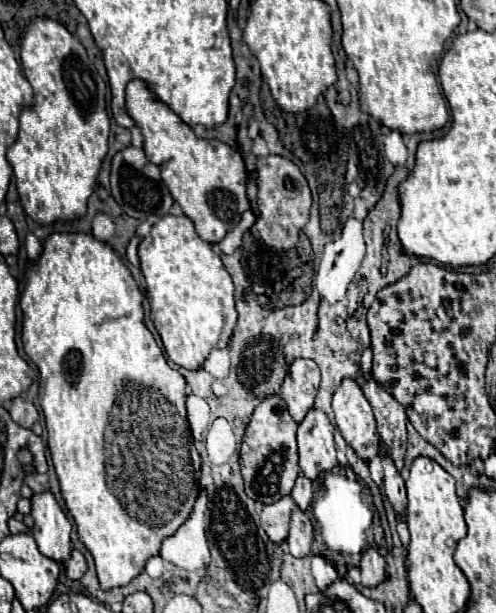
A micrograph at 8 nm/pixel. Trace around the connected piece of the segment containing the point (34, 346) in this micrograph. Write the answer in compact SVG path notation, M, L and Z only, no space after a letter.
M51 233L45 243L43 251L37 259L27 263L25 271L25 289L21 293L19 305L23 309L23 331L21 331L21 341L23 349L29 355L29 359L37 365L41 371L41 389L39 389L39 399L41 399L41 409L45 415L47 423L47 446L53 457L53 465L57 471L57 479L61 483L61 495L65 499L65 505L69 513L75 519L79 539L83 545L91 551L97 567L97 577L99 585L103 589L127 585L133 577L137 577L145 561L151 555L159 553L159 545L163 537L169 537L183 525L183 521L191 515L195 497L199 493L199 469L201 469L201 457L195 451L195 441L187 423L187 413L185 413L185 377L171 369L169 363L163 357L161 347L157 345L153 333L145 327L145 311L143 311L143 293L139 291L139 285L135 283L129 267L123 263L123 259L117 255L117 251L105 243L95 239L91 233Z

